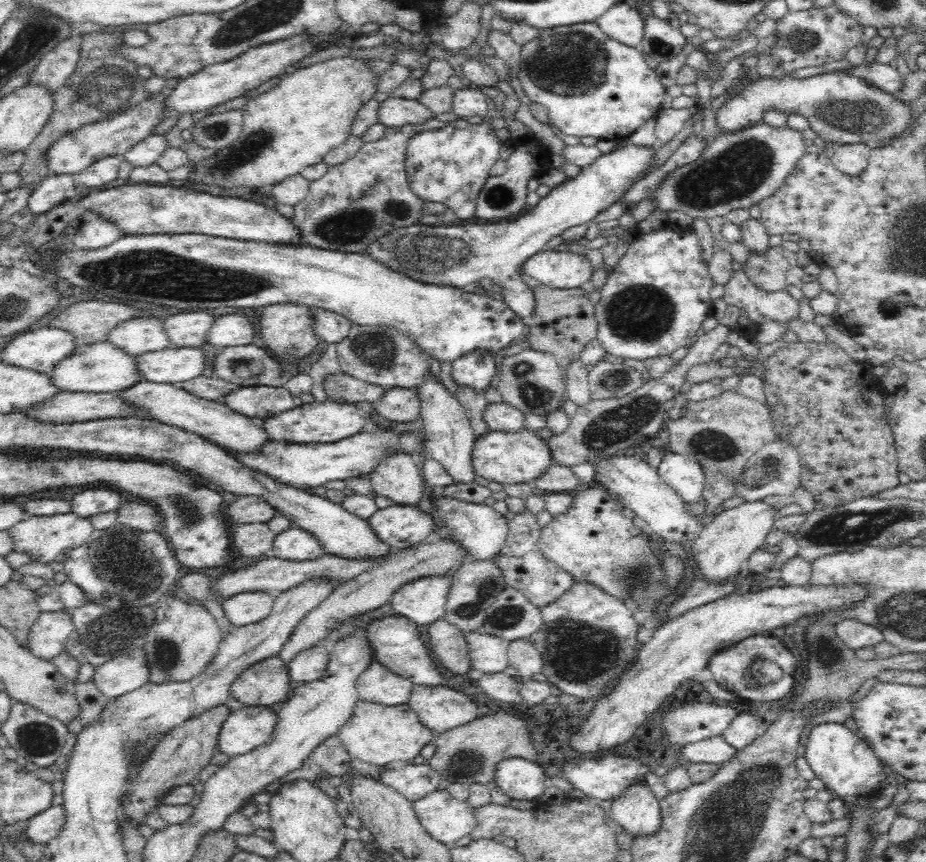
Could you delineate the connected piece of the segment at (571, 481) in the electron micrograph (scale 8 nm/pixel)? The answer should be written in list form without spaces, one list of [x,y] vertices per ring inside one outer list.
[[[552,464],[542,476],[534,478],[532,485],[536,493],[575,493],[581,483],[569,466]]]

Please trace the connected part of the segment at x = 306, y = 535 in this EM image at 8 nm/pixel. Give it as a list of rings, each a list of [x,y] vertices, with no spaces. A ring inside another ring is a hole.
[[[296,526],[277,533],[271,549],[273,557],[296,561],[314,560],[325,553],[312,533]]]

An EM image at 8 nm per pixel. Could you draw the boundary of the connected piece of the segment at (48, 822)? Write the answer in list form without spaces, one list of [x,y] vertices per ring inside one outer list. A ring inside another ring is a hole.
[[[52,805],[28,819],[25,837],[34,844],[46,844],[64,830],[66,811],[62,805]]]

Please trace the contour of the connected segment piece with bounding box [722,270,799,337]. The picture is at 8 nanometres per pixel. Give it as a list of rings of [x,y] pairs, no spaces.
[[[735,272],[730,281],[724,285],[723,300],[728,305],[737,306],[748,314],[746,335],[754,337],[756,328],[762,322],[776,320],[786,322],[798,316],[798,300],[785,289],[765,291],[757,288],[743,272]]]

